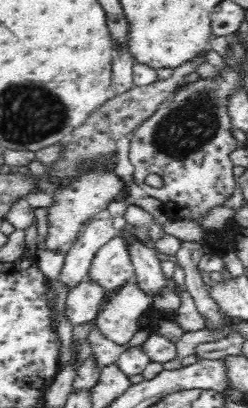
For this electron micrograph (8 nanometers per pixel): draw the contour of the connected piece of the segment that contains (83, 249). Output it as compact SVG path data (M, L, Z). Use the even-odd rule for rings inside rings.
M99 218L99 220L91 220L85 226L76 242L67 248L59 282L70 289L89 275L89 268L99 248L118 233L113 223L111 218Z

